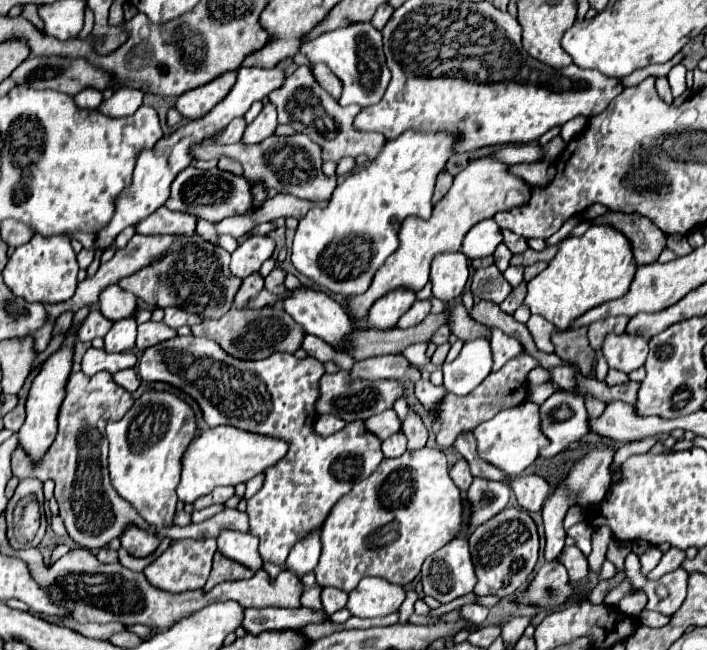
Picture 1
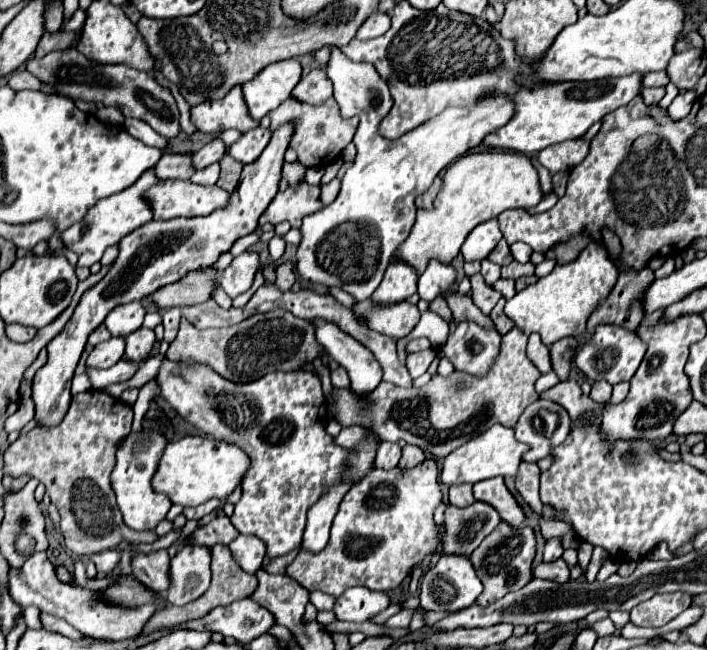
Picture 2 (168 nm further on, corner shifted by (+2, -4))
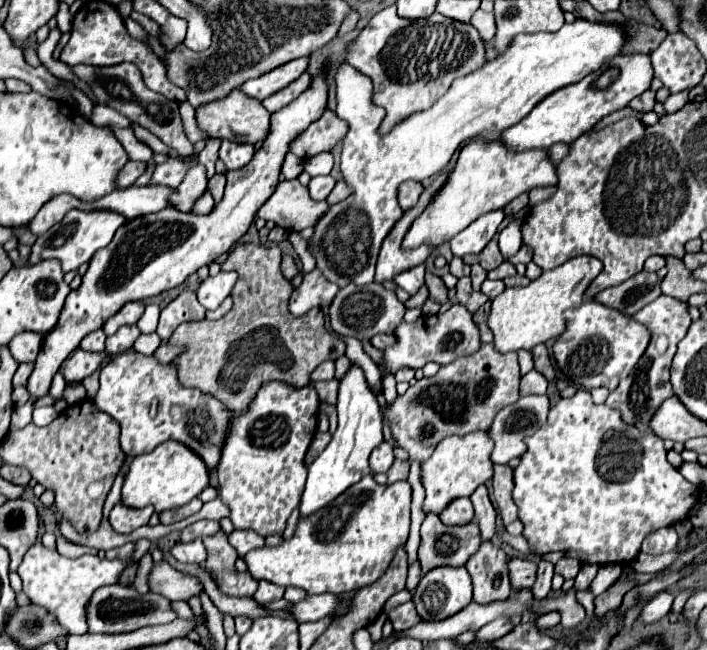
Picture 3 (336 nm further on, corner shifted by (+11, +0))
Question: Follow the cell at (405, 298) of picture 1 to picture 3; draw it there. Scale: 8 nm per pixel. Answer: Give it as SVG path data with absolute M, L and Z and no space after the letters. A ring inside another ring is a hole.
M448 172L438 176L434 180L434 184L424 190L424 198L420 198L420 206L416 206L416 210L404 212L404 218L400 218L400 226L396 226L396 230L392 230L392 234L388 234L388 238L384 240L384 246L380 250L380 258L378 258L378 264L376 264L376 282L378 284L394 280L396 274L400 274L404 270L410 270L412 266L422 264L430 256L432 250L428 250L428 246L420 246L416 250L402 250L400 242L402 242L408 226L416 218L416 214L420 214L424 204L428 204L428 198L432 198L432 190L438 190L444 184L446 176L448 176Z

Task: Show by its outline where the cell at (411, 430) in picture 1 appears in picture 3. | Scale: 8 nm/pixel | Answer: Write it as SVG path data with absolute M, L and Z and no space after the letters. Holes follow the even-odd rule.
M410 458L408 460L394 460L394 474L388 472L388 476L376 476L376 480L382 480L386 484L390 482L396 482L396 480L404 480L408 476L408 470L410 470Z

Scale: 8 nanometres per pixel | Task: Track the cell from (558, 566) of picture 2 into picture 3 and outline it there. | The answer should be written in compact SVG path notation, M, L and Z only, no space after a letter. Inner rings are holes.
M512 558L510 560L510 578L512 578L512 590L520 590L520 586L532 586L536 582L538 566L532 560Z

